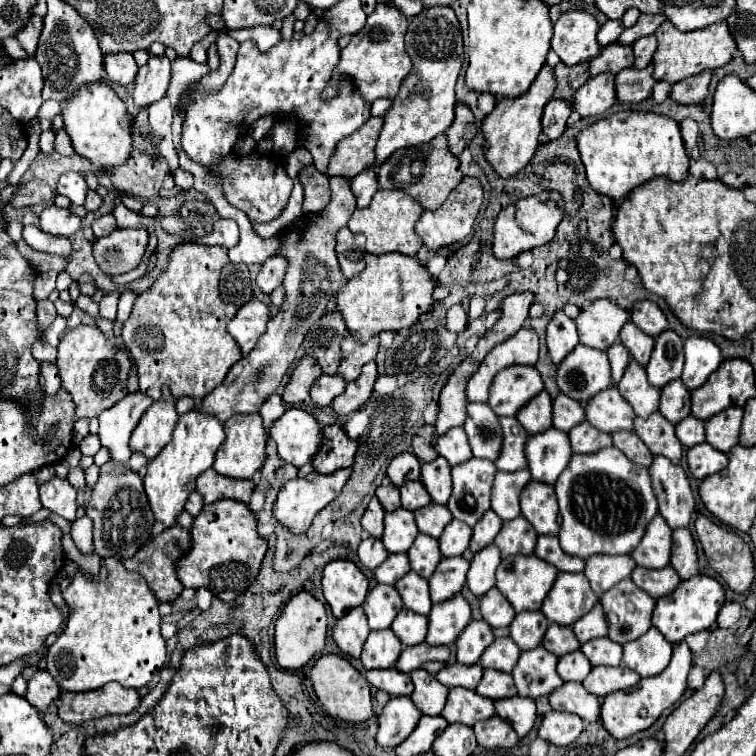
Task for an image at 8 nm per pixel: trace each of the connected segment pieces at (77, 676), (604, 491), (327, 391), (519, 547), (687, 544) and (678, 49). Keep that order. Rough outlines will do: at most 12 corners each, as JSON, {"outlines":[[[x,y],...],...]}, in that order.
{"outlines":[[[106,559],[62,591],[62,691],[140,689],[162,669],[158,599]],[[616,447],[572,455],[554,487],[568,555],[630,553],[658,513]],[[322,375],[310,391],[316,407],[332,405],[346,387],[340,375]],[[520,515],[494,543],[502,557],[534,553],[538,533]],[[688,529],[672,533],[670,565],[680,579],[698,573],[698,557]],[[726,23],[656,29],[654,77],[676,83],[736,53]]]}

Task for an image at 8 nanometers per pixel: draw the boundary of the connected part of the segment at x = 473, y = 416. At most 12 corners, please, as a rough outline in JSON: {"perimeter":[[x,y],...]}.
{"perimeter":[[468,403],[474,457],[494,461],[502,431],[488,403]]}

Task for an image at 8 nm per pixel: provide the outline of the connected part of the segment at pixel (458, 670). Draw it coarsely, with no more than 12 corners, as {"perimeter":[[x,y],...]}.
{"perimeter":[[446,665],[436,679],[446,687],[476,689],[482,667]]}

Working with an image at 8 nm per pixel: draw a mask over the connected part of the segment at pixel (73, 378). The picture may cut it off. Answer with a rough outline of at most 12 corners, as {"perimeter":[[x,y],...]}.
{"perimeter":[[98,327],[68,331],[56,357],[76,417],[124,395],[130,361]]}

